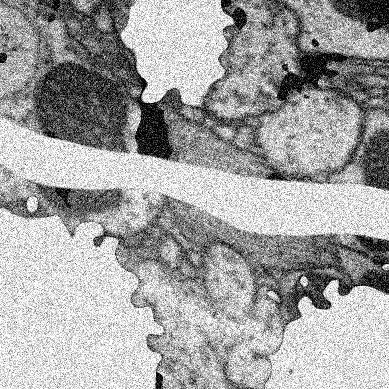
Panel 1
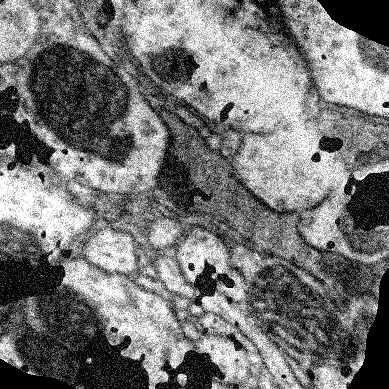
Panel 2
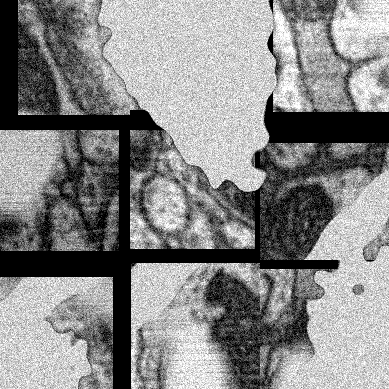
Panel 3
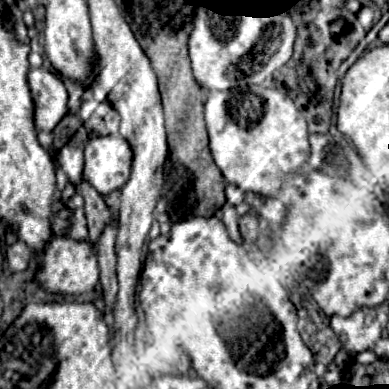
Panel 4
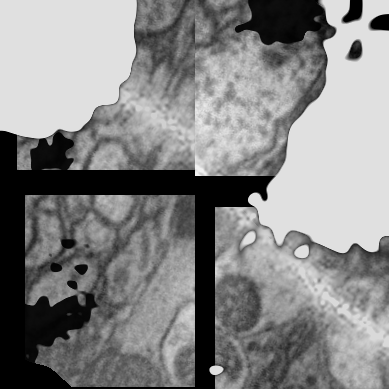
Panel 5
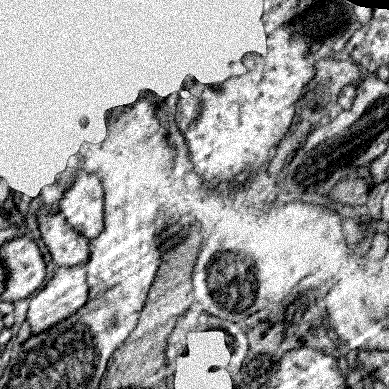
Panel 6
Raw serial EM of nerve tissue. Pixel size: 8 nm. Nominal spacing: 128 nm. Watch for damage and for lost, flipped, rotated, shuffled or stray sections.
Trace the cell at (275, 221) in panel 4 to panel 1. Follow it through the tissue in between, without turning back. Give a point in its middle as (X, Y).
(245, 138)

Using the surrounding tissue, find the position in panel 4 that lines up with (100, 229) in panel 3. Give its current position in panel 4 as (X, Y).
(119, 257)

